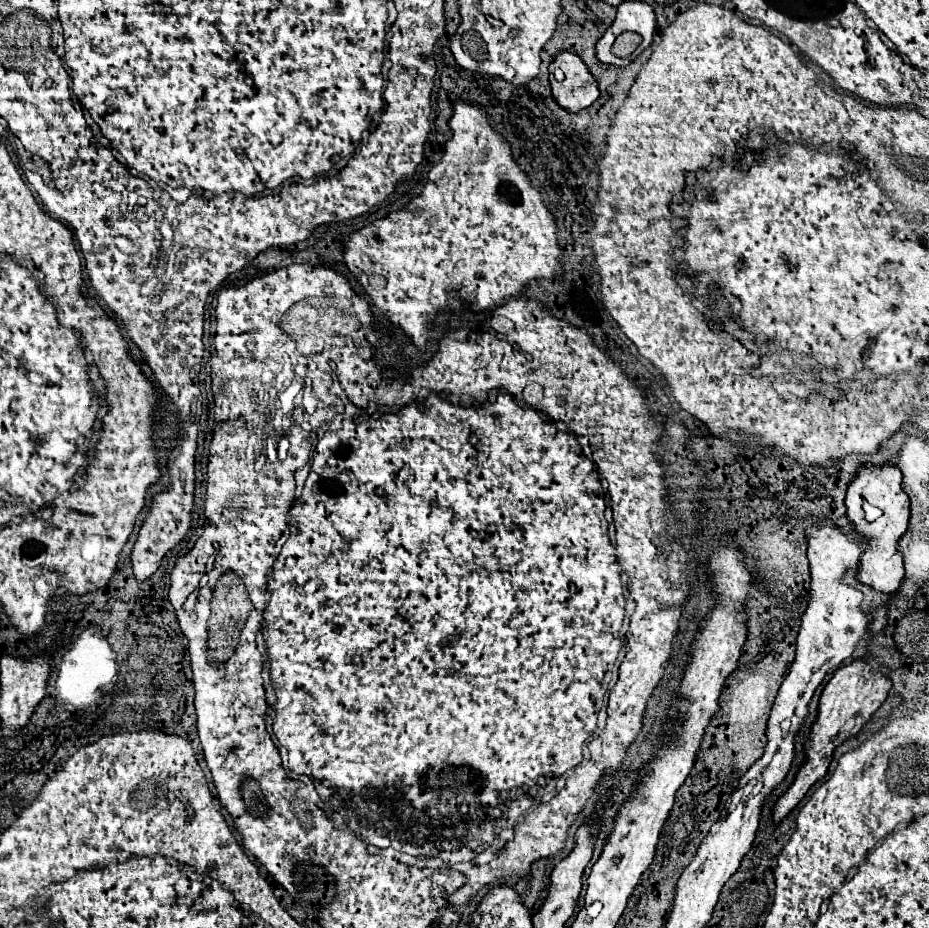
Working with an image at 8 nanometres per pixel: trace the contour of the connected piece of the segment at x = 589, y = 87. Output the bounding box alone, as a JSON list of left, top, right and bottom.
[548,50,600,112]

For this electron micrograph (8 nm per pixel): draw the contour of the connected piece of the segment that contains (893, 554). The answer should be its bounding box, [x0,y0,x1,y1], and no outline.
[846,464,910,594]

